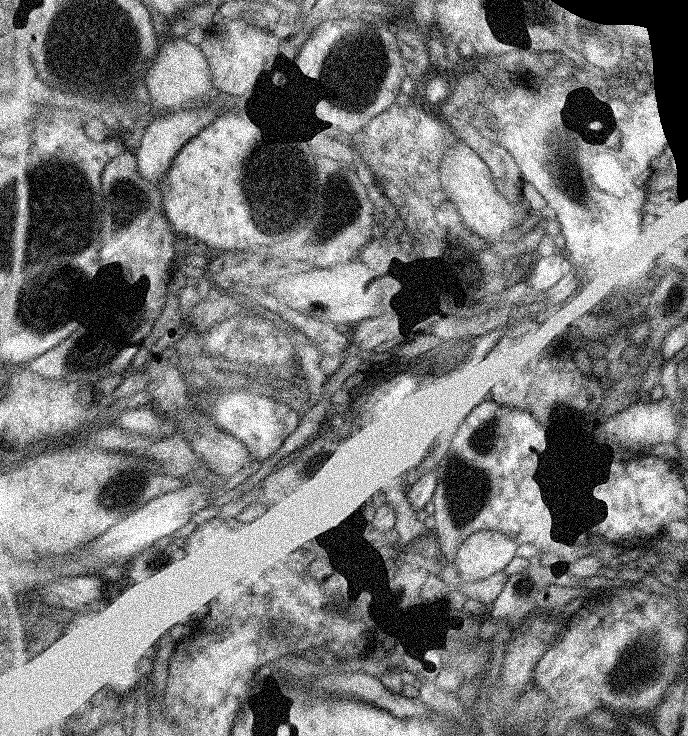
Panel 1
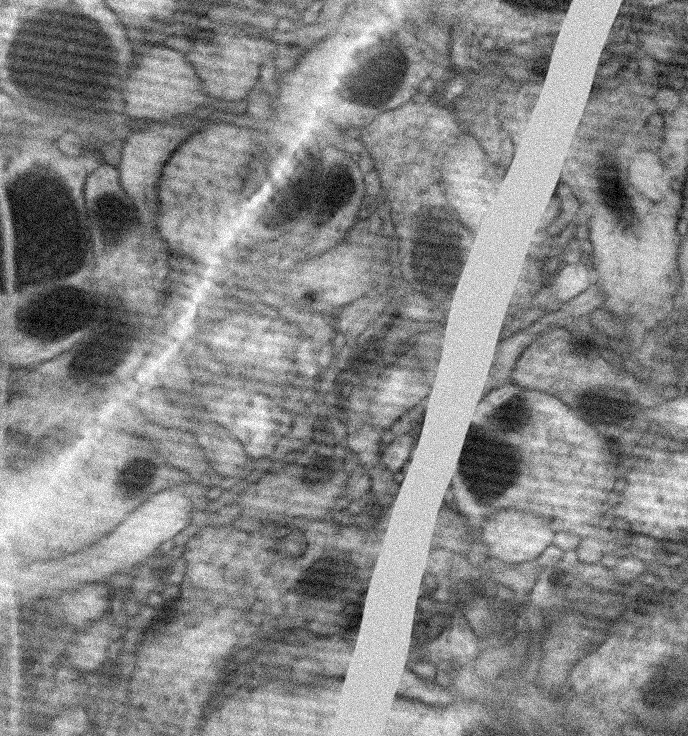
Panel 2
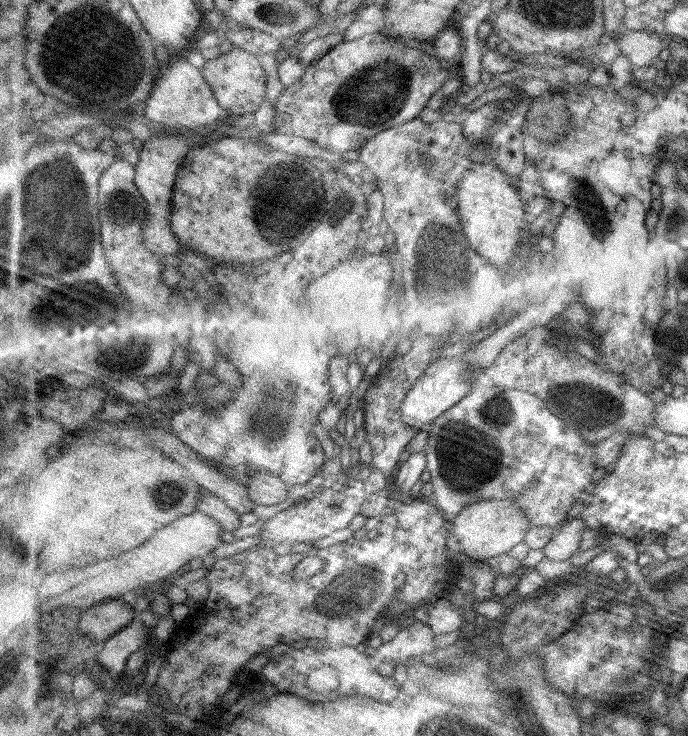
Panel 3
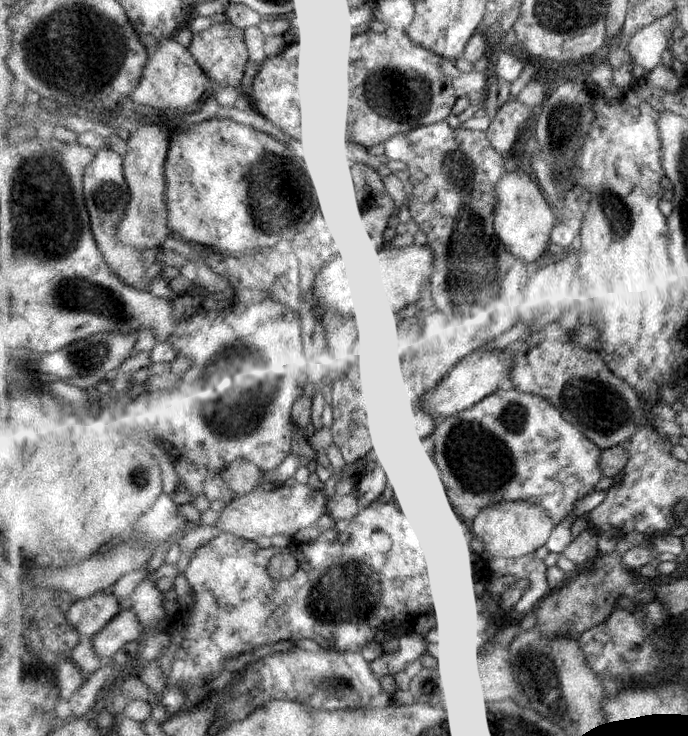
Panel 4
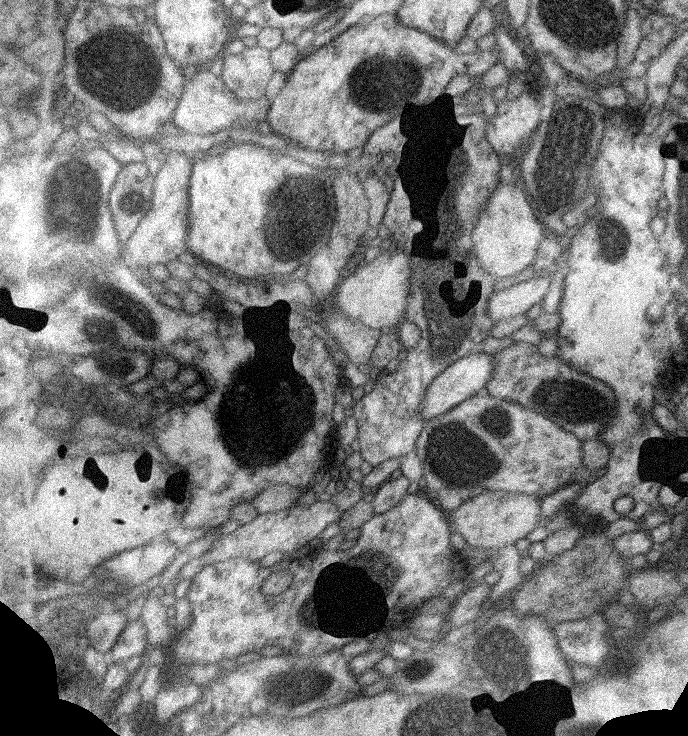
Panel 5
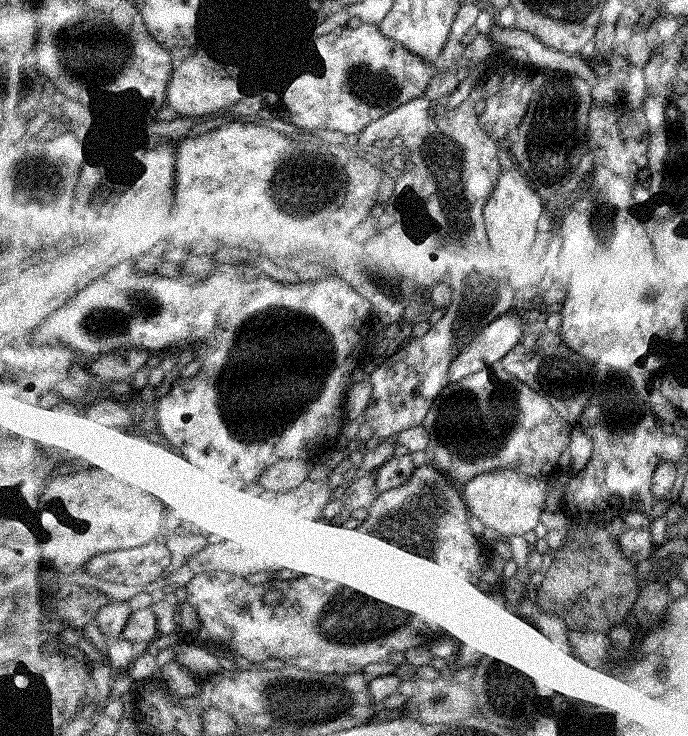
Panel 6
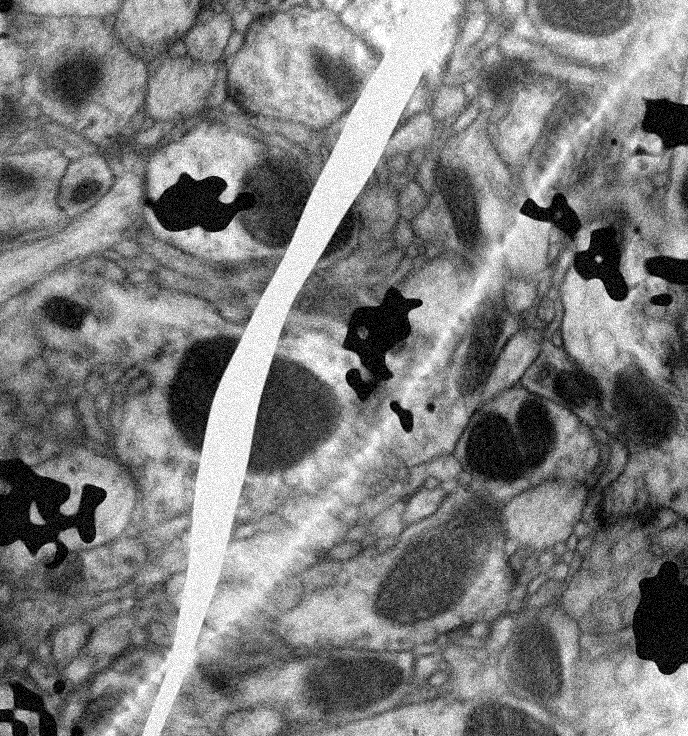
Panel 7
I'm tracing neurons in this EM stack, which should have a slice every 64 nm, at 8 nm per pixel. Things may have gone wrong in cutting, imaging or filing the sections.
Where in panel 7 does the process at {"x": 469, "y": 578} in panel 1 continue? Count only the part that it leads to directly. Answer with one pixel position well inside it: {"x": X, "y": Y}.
{"x": 551, "y": 511}

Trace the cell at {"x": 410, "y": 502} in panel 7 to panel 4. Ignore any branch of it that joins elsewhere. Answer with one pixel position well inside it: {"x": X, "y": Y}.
{"x": 373, "y": 487}

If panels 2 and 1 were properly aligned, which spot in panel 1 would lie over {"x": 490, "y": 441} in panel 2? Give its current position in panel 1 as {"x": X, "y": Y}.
{"x": 470, "y": 465}

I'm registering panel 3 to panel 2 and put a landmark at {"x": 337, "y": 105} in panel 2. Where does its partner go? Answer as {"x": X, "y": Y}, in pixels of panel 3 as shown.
{"x": 337, "y": 132}

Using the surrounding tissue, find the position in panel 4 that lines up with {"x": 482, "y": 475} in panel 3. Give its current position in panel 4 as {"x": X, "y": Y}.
{"x": 495, "y": 482}

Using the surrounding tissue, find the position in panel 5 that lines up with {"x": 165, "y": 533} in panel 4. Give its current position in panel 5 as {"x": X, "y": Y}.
{"x": 176, "y": 552}

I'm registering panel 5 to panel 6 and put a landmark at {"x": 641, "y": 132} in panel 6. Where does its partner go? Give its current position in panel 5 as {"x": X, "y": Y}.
{"x": 659, "y": 163}

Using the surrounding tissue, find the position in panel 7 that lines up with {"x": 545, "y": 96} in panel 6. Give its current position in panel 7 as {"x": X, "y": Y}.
{"x": 563, "y": 113}

